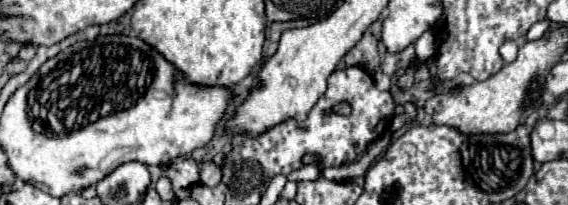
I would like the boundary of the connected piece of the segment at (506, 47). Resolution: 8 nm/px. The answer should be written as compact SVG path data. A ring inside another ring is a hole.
M512 40L504 42L504 44L500 46L500 54L502 54L504 62L512 62L512 60L516 60L516 54L518 54L518 46L516 46L516 42L512 42Z

